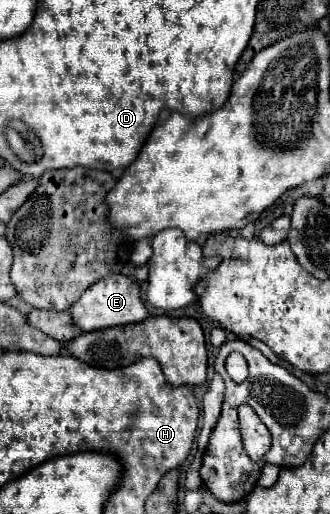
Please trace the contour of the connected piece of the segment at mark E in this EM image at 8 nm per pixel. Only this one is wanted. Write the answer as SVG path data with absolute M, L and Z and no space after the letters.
M109 275L99 279L93 287L89 287L77 303L69 309L73 323L81 327L83 331L97 331L105 327L115 327L115 325L129 325L129 323L139 323L147 317L147 307L141 301L141 287L137 279L127 277L127 275Z

